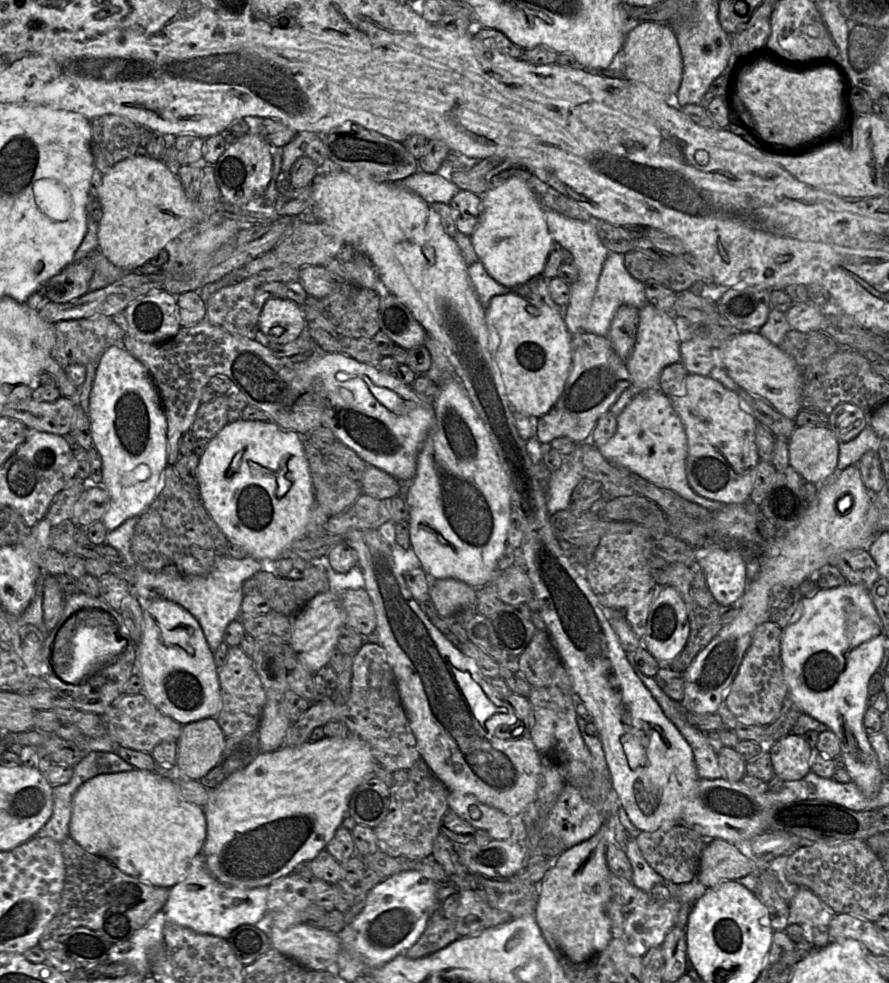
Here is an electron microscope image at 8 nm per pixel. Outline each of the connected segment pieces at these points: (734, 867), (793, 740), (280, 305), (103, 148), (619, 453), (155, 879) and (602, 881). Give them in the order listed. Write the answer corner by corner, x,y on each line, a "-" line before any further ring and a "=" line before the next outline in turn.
714,839
703,849
696,880
707,888
721,882
738,880
752,873
759,873
767,863
756,863
737,847
721,839
=
788,734
767,748
775,775
784,781
800,780
811,771
815,749
804,736
=
271,298
263,306
258,328
269,343
287,344
307,329
307,322
297,303
287,298
=
105,114
92,119
90,124
94,167
102,174
108,172
116,163
137,153
138,125
131,120
114,114
=
659,388
639,392
616,417
616,420
615,434
605,444
596,445
605,460
639,475
660,488
676,492
710,513
726,506
698,495
691,488
686,474
687,436
684,425
668,395
=
154,771
98,775
81,785
73,798
69,836
86,851
109,860
122,872
150,885
170,888
181,881
191,860
202,854
206,834
203,808
186,801
176,782
=
608,821
588,840
566,849
540,884
534,915
549,947
557,958
586,962
602,952
612,940
607,909
611,901
610,871
606,863
606,843
610,842

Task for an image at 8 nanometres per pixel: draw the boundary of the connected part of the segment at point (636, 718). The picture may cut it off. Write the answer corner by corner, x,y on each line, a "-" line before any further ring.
338,171
319,173
312,182
312,189
311,213
315,221
331,228
345,245
353,246
368,257
384,290
394,294
411,310
429,336
426,347
431,355
431,366
427,376
439,387
448,381
460,382
482,420
494,449
499,453
498,458
510,480
511,509
518,513
522,524
524,537
520,548
525,559
525,570
532,582
532,590
539,602
540,614
571,679
574,692
593,717
612,785
627,817
641,832
654,832
663,826
681,824
684,799
696,788
700,779
693,751
634,673
627,659
627,652
622,648
617,634
591,590
585,577
585,567
576,564
565,554
553,531
545,486
537,478
535,464
526,450
526,441
520,437
515,427
514,410
490,352
485,322
486,310
478,301
468,275
468,265
458,244
445,232
430,204
398,183
375,182

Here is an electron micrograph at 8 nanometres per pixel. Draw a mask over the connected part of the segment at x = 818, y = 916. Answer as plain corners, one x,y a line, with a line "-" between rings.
800,887
790,901
789,924
800,926
828,926
833,913
810,889

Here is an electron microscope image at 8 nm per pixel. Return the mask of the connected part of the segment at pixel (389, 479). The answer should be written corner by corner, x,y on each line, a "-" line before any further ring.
367,464
360,480
362,492
377,499
393,498
401,494
401,482
391,474

